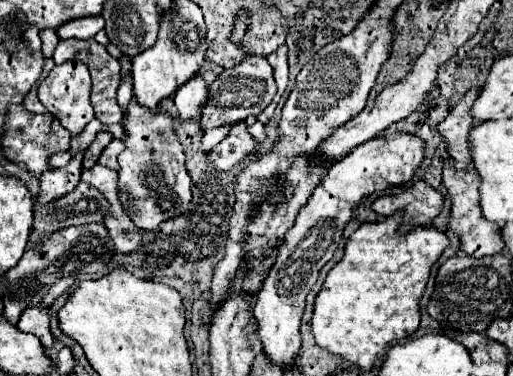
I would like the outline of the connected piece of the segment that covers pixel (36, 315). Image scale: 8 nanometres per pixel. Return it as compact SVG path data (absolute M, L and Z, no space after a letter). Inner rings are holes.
M42 304L32 306L32 308L26 308L22 312L22 316L20 316L18 328L22 332L36 334L46 350L54 350L54 346L58 344L58 340L50 332L50 308L42 306Z

